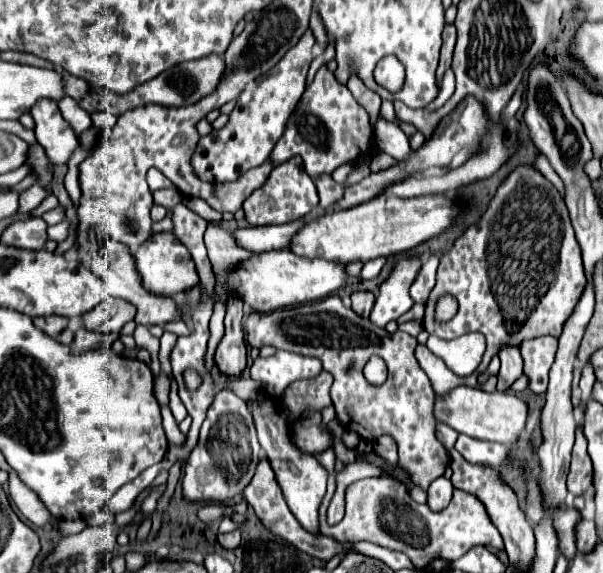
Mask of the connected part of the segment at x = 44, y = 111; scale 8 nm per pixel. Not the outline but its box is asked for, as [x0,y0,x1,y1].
[29,99,77,163]

